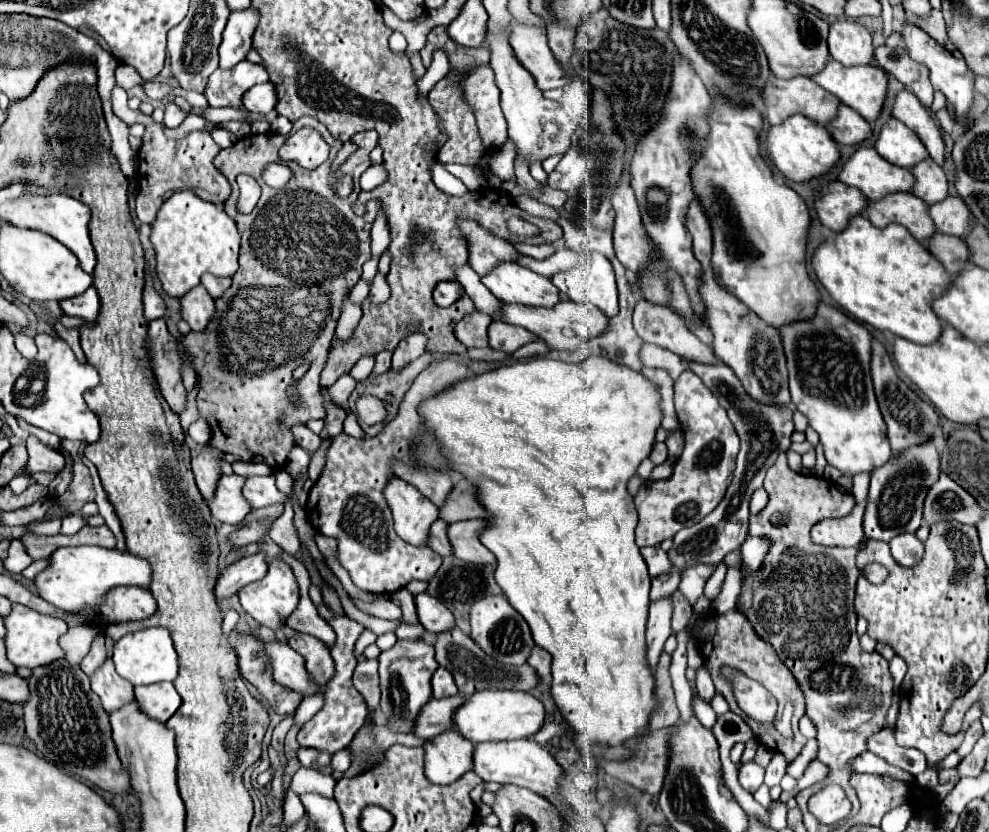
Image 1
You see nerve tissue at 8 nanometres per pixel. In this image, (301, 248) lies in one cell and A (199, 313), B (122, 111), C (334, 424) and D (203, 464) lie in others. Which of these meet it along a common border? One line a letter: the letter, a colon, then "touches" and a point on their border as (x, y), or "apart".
A: touches (210, 319)
B: touches (218, 169)
C: touches (324, 405)
D: touches (216, 448)

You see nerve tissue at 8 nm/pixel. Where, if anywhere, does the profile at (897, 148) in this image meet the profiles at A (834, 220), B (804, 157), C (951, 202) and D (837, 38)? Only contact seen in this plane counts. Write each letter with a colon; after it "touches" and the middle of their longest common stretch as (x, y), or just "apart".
A: apart
B: apart
C: apart
D: apart

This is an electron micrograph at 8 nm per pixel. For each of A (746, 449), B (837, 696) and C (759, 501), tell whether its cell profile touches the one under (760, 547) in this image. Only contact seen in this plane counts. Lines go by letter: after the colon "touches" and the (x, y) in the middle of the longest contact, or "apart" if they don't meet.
A: touches (742, 543)
B: touches (765, 554)
C: apart

